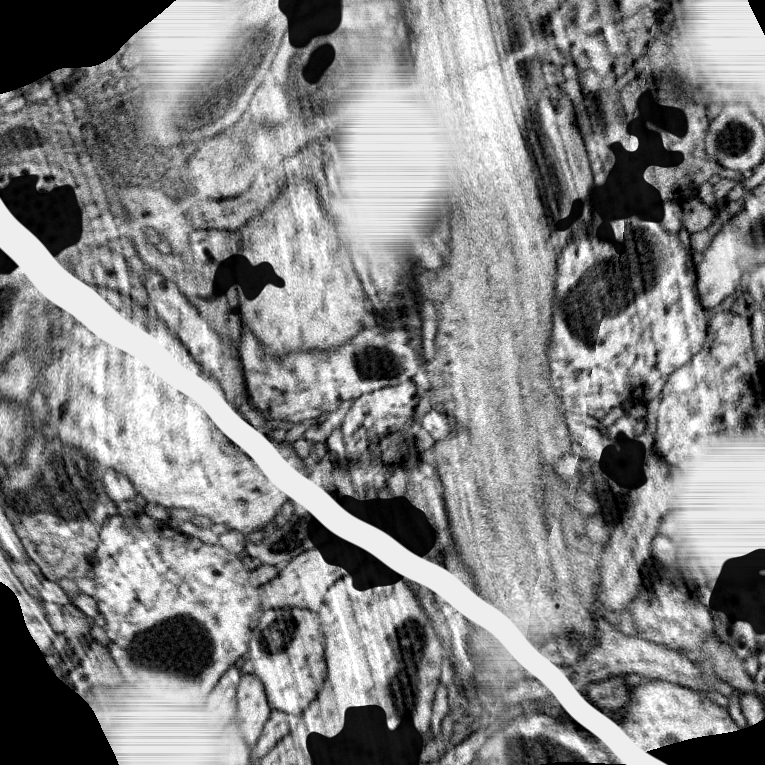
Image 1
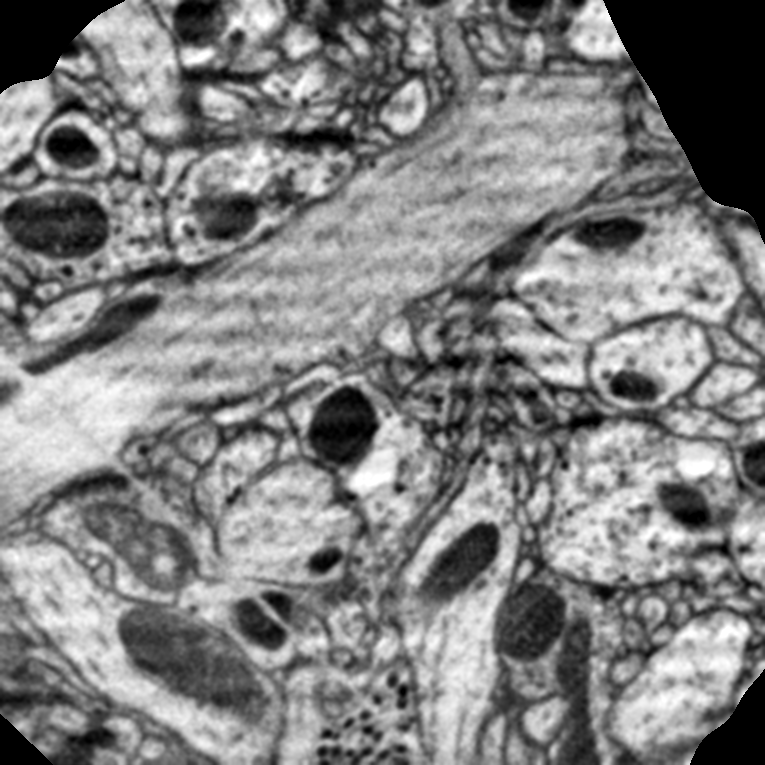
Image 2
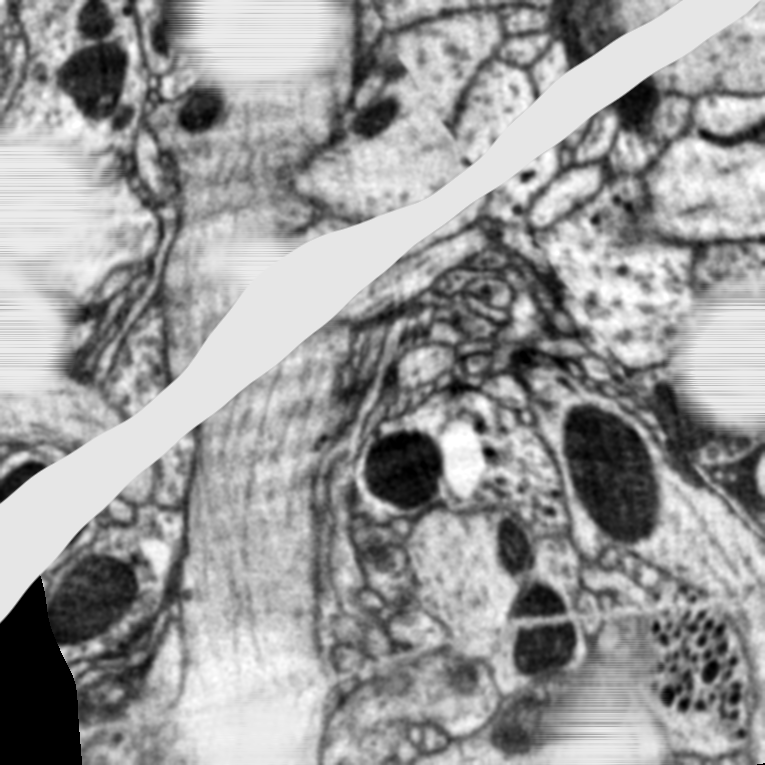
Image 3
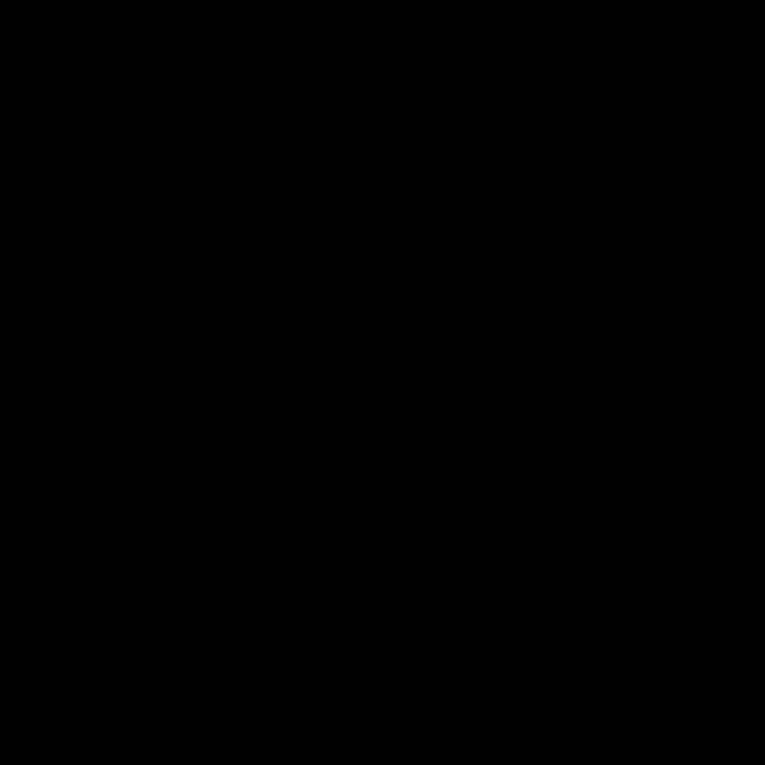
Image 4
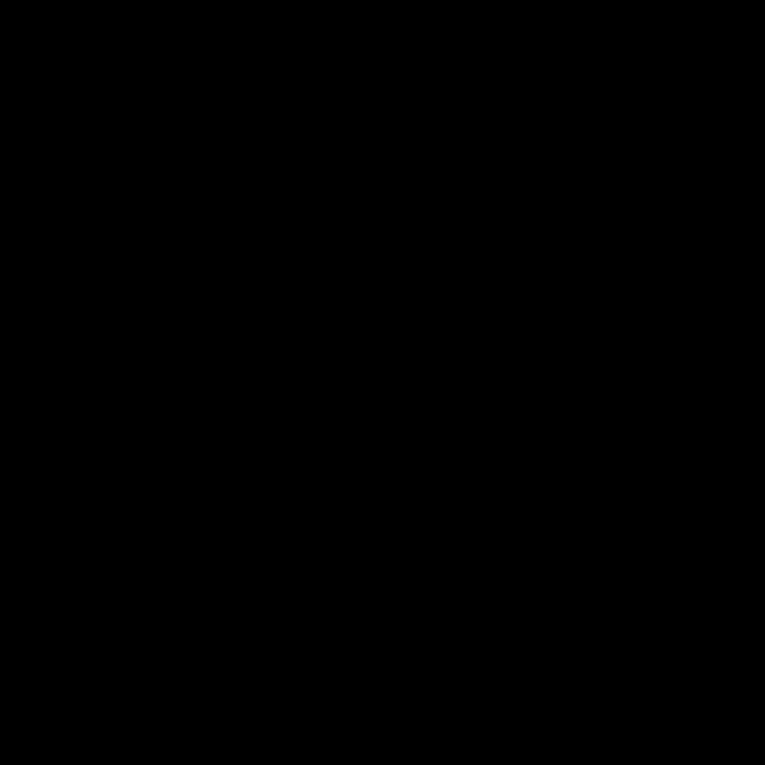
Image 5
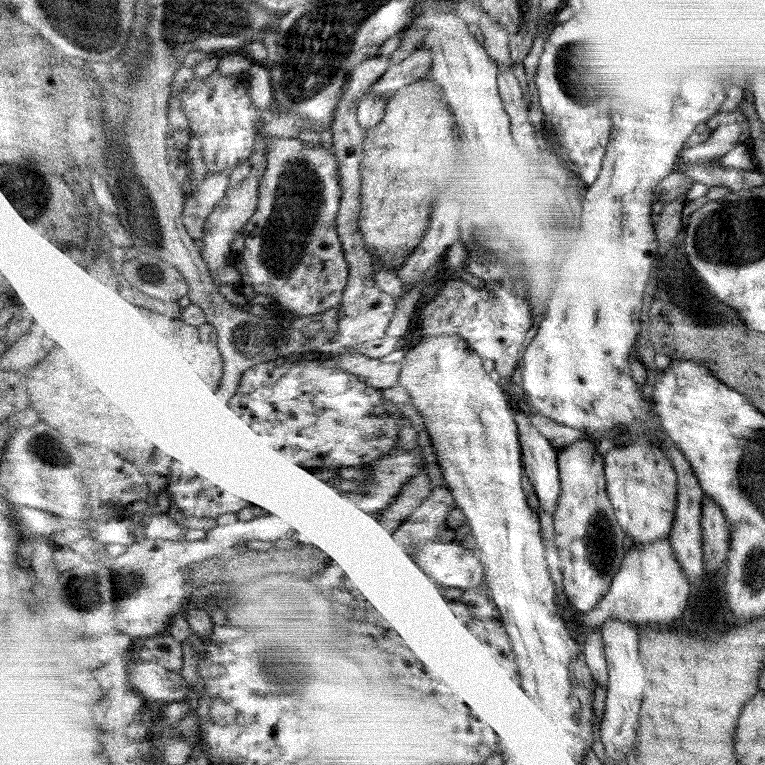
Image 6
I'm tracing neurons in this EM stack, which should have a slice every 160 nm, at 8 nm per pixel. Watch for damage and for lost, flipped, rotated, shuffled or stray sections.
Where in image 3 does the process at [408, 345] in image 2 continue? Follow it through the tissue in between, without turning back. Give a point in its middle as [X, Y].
[427, 362]

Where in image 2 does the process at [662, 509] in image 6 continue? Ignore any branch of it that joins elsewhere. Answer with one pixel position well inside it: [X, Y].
[647, 365]

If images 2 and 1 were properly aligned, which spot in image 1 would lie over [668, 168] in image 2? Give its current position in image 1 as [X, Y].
[457, 738]

